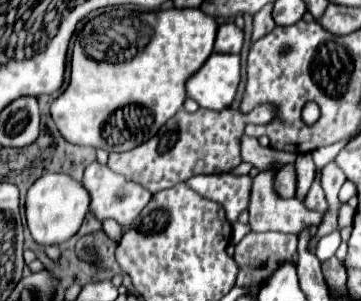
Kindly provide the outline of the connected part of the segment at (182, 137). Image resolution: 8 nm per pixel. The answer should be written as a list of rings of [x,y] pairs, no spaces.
[[[271,104],[257,106],[251,114],[241,114],[235,108],[225,108],[219,112],[199,108],[197,112],[189,114],[181,108],[145,144],[133,148],[129,152],[109,154],[109,168],[117,174],[131,178],[133,182],[141,184],[143,188],[147,188],[151,192],[173,188],[177,182],[189,180],[191,176],[197,176],[197,174],[229,172],[241,164],[239,138],[243,134],[245,124],[247,122],[269,124],[273,118],[275,118],[275,108]]]

